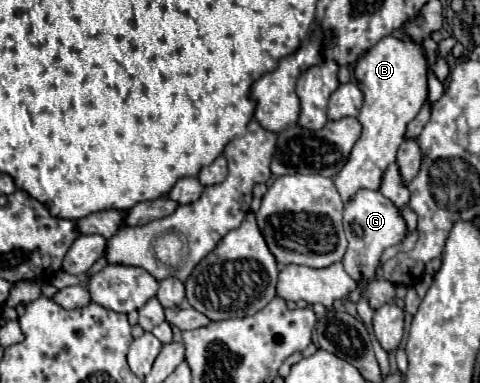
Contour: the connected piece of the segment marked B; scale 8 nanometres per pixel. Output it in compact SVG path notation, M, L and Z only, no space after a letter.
M382 38L372 50L368 50L354 68L354 78L364 94L364 106L360 110L362 136L352 148L348 164L336 178L336 188L344 202L348 202L360 188L378 188L380 176L386 166L396 160L396 150L404 140L408 122L416 118L428 96L430 64L422 42L412 38Z

